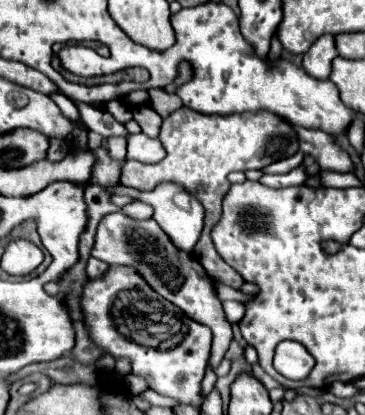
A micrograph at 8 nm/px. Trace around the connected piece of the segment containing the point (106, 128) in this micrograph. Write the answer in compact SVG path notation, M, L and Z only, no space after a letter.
M73 102L76 104L76 108L80 110L80 118L82 118L82 122L88 126L88 130L100 134L102 138L110 138L110 136L128 136L124 124L116 122L106 110L94 108L94 106L84 104L84 102Z

